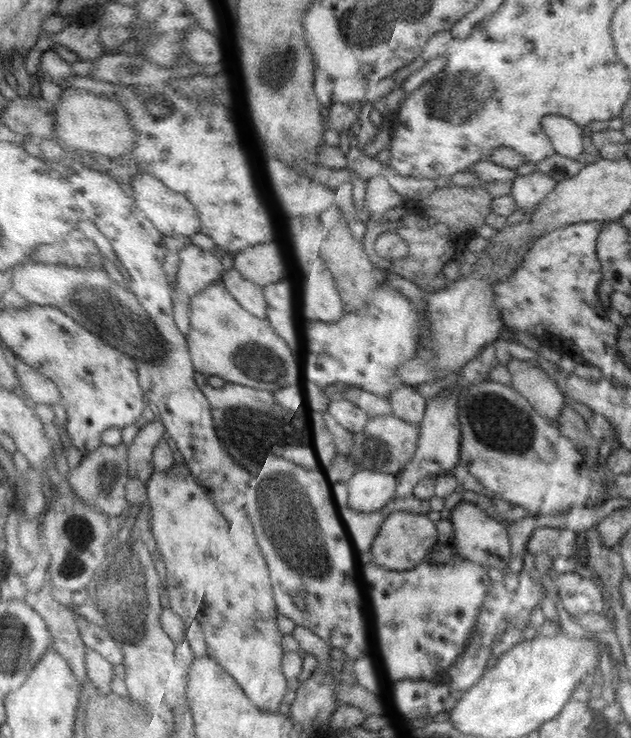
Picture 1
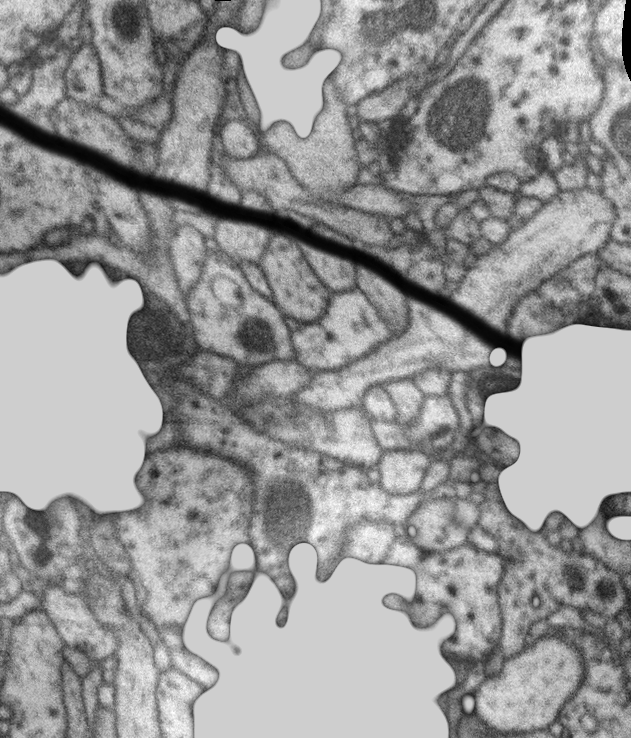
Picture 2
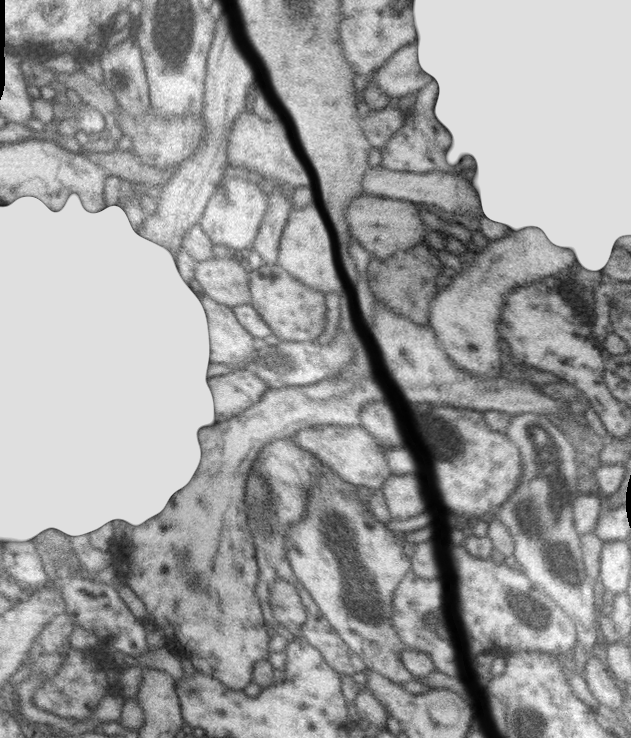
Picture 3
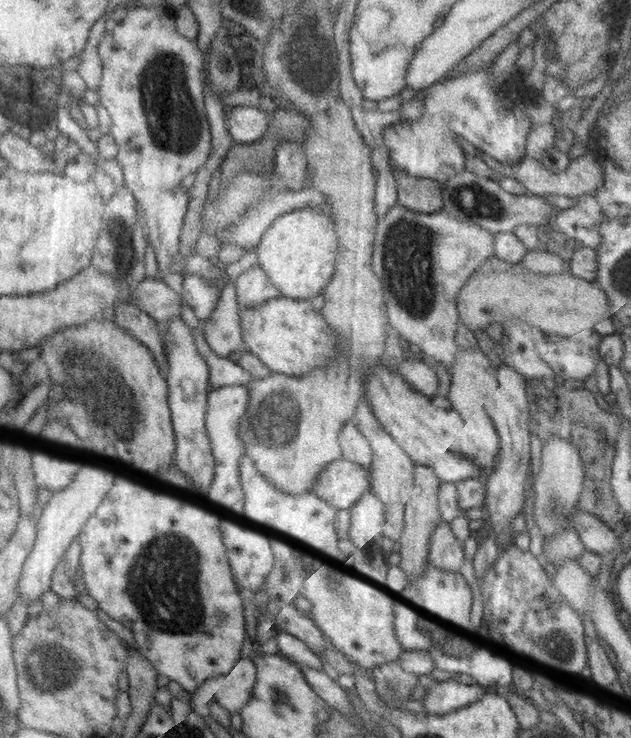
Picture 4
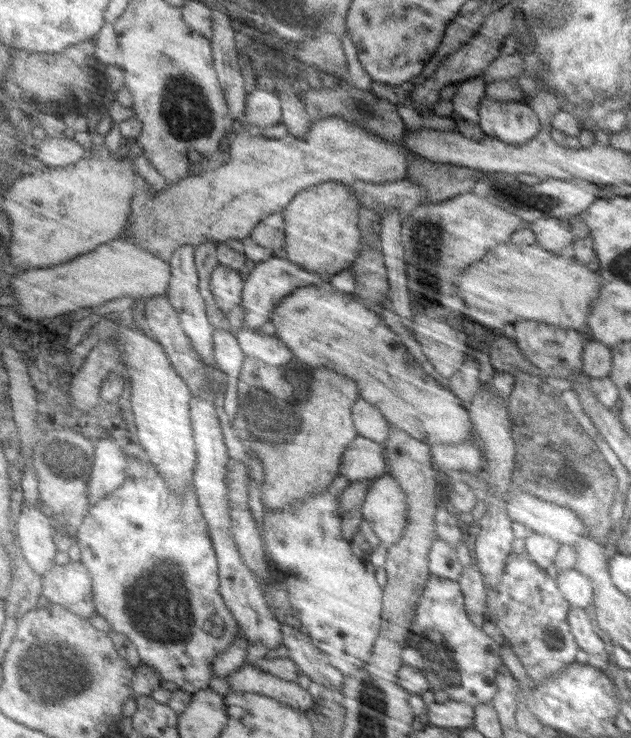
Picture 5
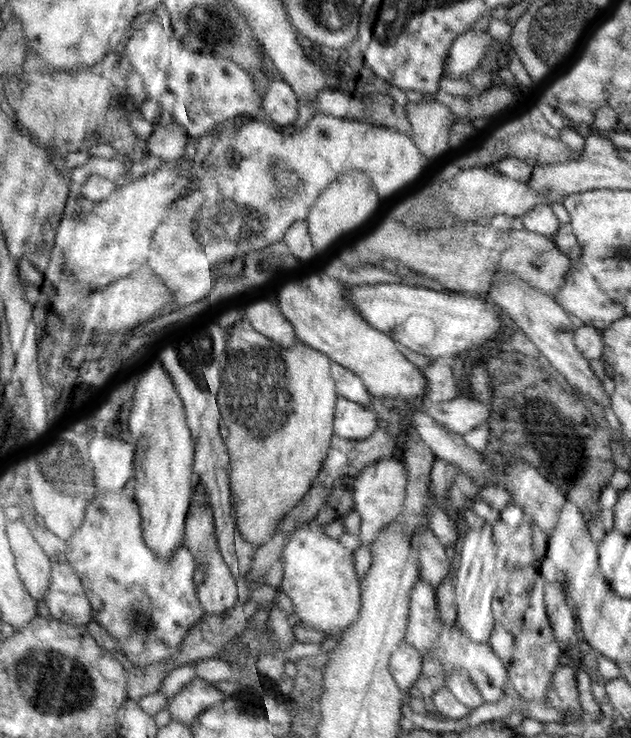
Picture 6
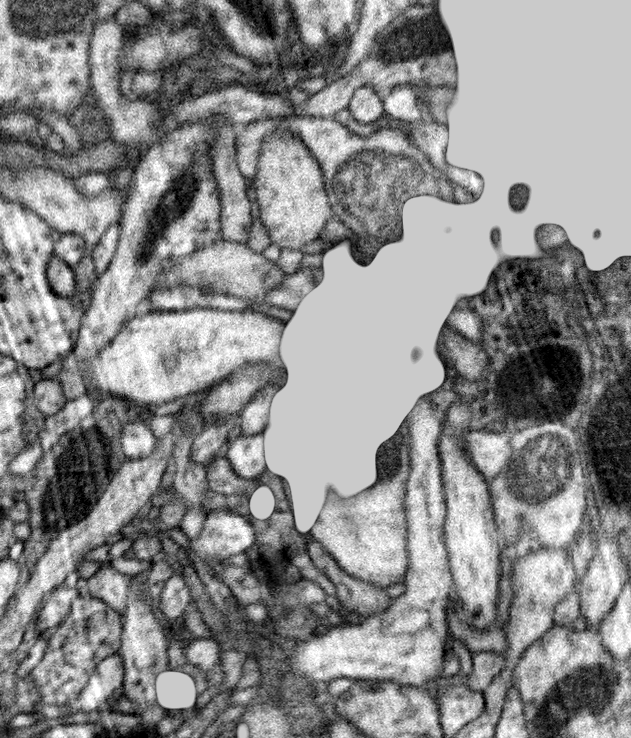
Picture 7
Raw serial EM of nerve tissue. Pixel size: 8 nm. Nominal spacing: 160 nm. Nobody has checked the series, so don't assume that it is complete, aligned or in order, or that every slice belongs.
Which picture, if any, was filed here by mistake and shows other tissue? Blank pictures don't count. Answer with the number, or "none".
none

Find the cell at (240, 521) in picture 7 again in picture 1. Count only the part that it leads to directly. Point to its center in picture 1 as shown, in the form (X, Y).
(368, 490)

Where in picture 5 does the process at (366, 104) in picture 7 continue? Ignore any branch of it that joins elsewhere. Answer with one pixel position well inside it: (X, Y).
(262, 109)

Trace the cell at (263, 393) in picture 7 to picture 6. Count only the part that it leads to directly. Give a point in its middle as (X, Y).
(348, 385)

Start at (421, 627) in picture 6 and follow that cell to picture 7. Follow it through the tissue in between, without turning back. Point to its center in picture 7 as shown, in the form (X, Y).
(109, 675)

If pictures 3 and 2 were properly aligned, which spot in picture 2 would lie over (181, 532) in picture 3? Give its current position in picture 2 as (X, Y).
(171, 549)

